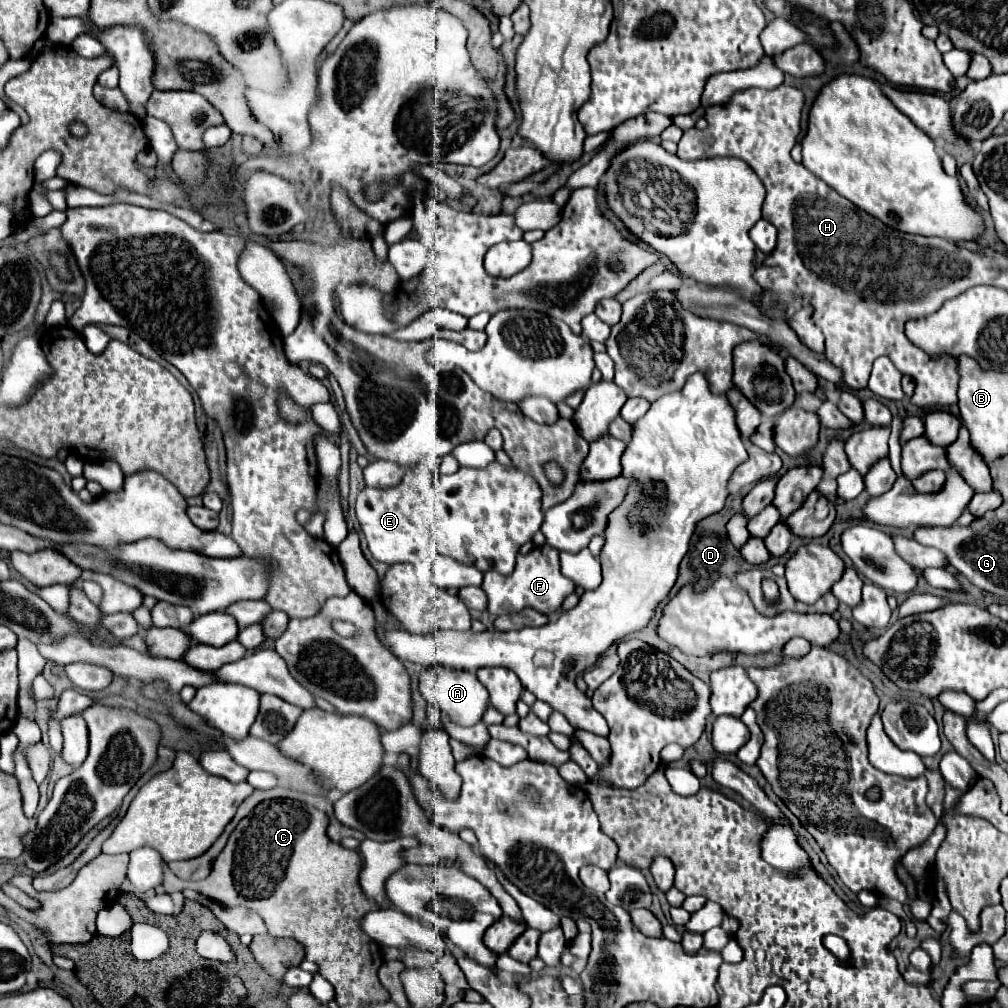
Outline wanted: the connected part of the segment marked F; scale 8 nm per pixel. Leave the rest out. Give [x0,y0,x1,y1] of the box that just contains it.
[481,545,575,617]

